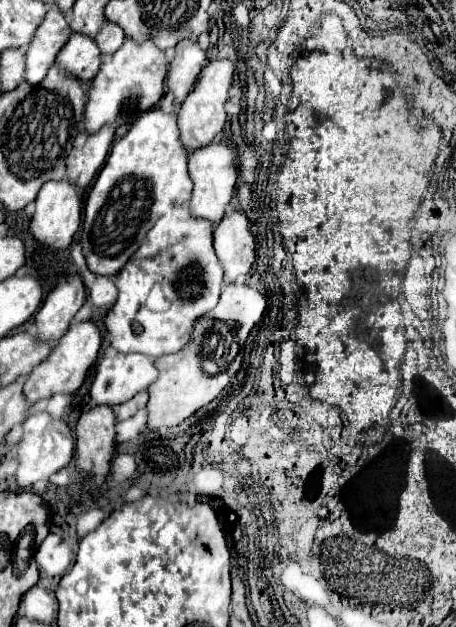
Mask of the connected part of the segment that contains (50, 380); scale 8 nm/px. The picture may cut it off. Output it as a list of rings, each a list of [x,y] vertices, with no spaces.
[[[81,321],[81,323],[71,325],[69,331],[59,339],[51,355],[45,361],[41,361],[41,365],[37,365],[35,371],[29,375],[29,381],[23,387],[27,401],[37,403],[39,399],[47,399],[55,393],[77,391],[87,377],[89,367],[95,363],[99,349],[101,349],[101,331],[95,321]]]

